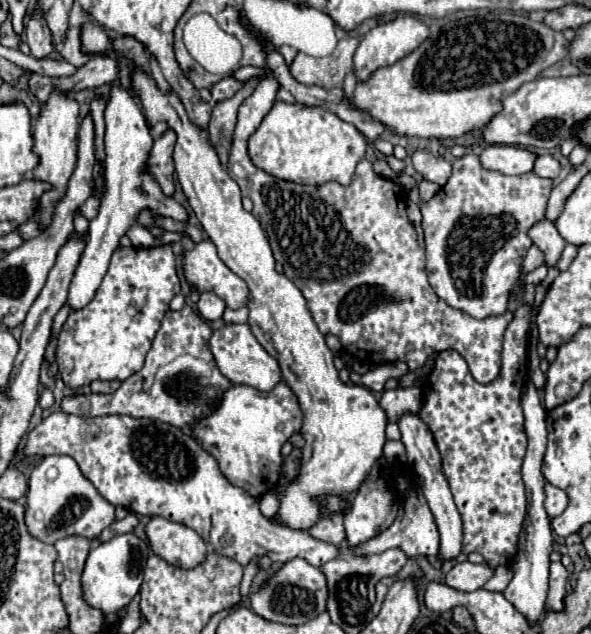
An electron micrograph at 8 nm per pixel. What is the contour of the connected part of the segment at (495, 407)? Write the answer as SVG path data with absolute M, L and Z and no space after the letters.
M520 305L514 315L514 321L508 325L504 335L504 349L500 357L500 375L492 383L476 383L460 353L442 351L434 361L434 369L426 379L426 385L422 387L424 405L418 415L430 427L438 451L442 455L444 475L450 483L454 503L462 517L464 553L468 555L472 551L478 551L490 567L508 565L510 559L516 555L518 533L522 531L522 523L526 517L526 493L524 493L520 467L522 467L528 439L524 435L524 415L520 407L520 395L524 383L528 381L526 349L528 349L528 331L530 331L530 311L532 307Z

